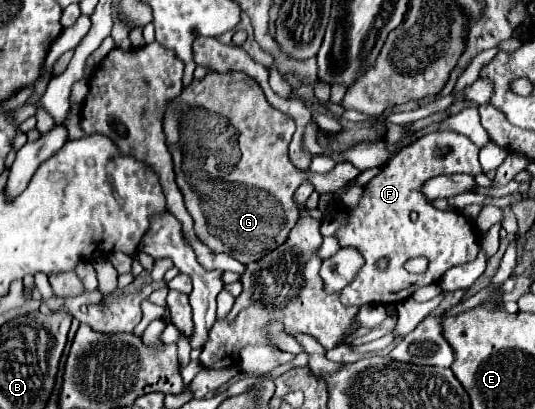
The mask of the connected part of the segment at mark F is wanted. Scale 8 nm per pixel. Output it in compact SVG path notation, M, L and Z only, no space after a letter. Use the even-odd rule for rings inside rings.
M437 131L421 137L419 141L401 149L399 155L387 163L377 177L373 177L367 185L365 199L349 211L347 227L337 231L341 247L355 247L365 257L365 265L357 273L357 279L349 283L341 291L343 305L365 305L365 303L399 303L413 295L415 289L439 283L447 269L455 265L469 263L477 257L479 245L473 223L457 211L439 211L435 209L427 197L421 195L421 185L437 175L481 173L479 165L479 147L461 133ZM435 147L447 147L449 153L445 157L435 155ZM411 211L417 211L417 221L411 221ZM419 255L431 255L429 269L425 273L413 275L405 271L405 263ZM387 259L387 267L379 269L377 263Z

